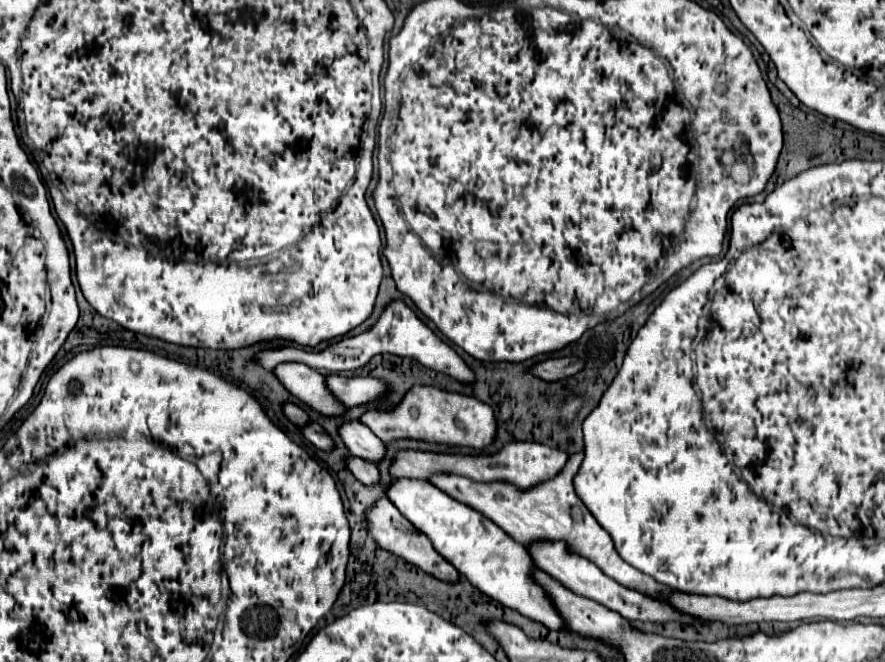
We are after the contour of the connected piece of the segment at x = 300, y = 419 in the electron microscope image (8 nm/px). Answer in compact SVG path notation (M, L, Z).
M282 404L282 412L296 426L304 426L310 420L308 414L300 406L296 406L296 404Z

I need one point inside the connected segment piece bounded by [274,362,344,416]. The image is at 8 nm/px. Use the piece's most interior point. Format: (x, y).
(307, 384)

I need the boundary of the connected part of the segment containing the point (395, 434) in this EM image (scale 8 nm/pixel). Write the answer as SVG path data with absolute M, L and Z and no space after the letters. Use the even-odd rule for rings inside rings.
M412 386L402 402L392 410L370 408L360 416L360 422L366 424L382 442L394 438L418 438L426 442L444 442L450 446L472 446L476 450L486 448L494 440L496 432L496 420L490 406L472 396L444 392L430 386Z

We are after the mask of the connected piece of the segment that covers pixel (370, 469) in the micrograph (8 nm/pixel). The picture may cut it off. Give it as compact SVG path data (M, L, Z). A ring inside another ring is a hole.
M348 454L344 460L346 460L348 470L350 470L360 482L364 482L364 484L372 484L372 482L378 480L378 468L376 468L374 462L362 460L362 458L352 456L352 454Z

